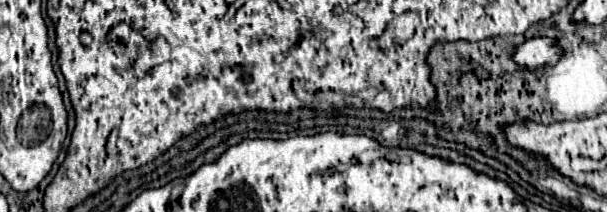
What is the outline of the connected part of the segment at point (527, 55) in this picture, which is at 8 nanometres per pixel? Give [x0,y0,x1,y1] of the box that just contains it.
[511,37,563,69]

